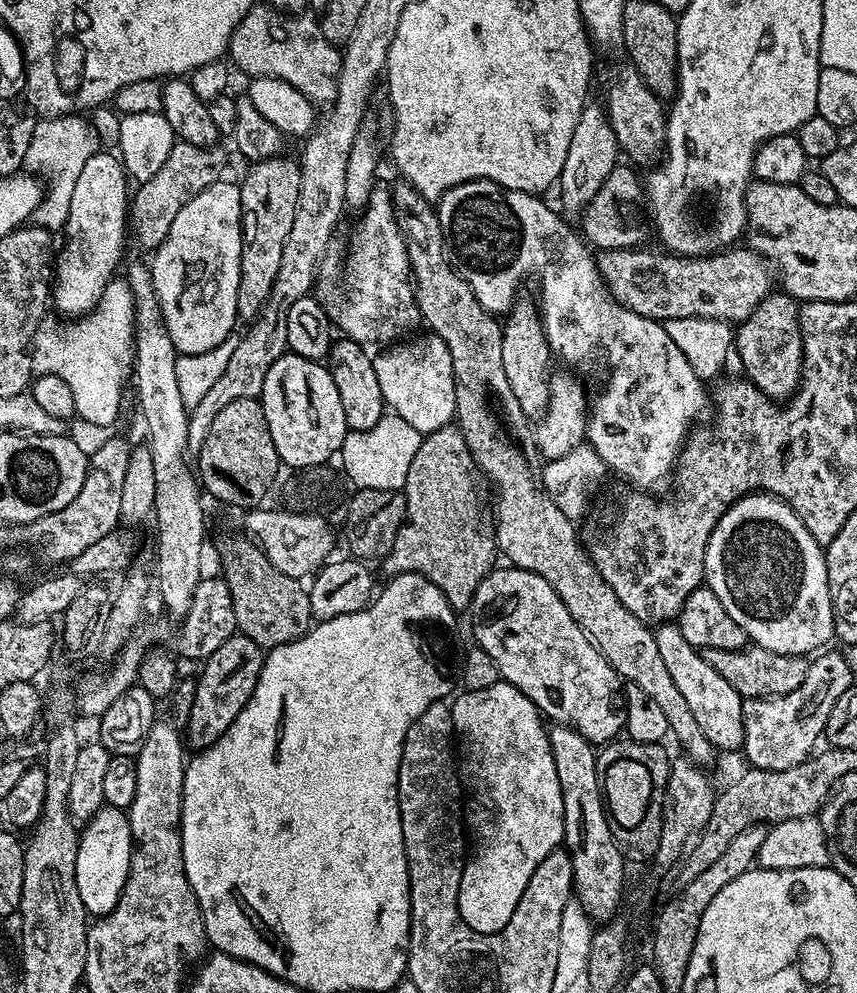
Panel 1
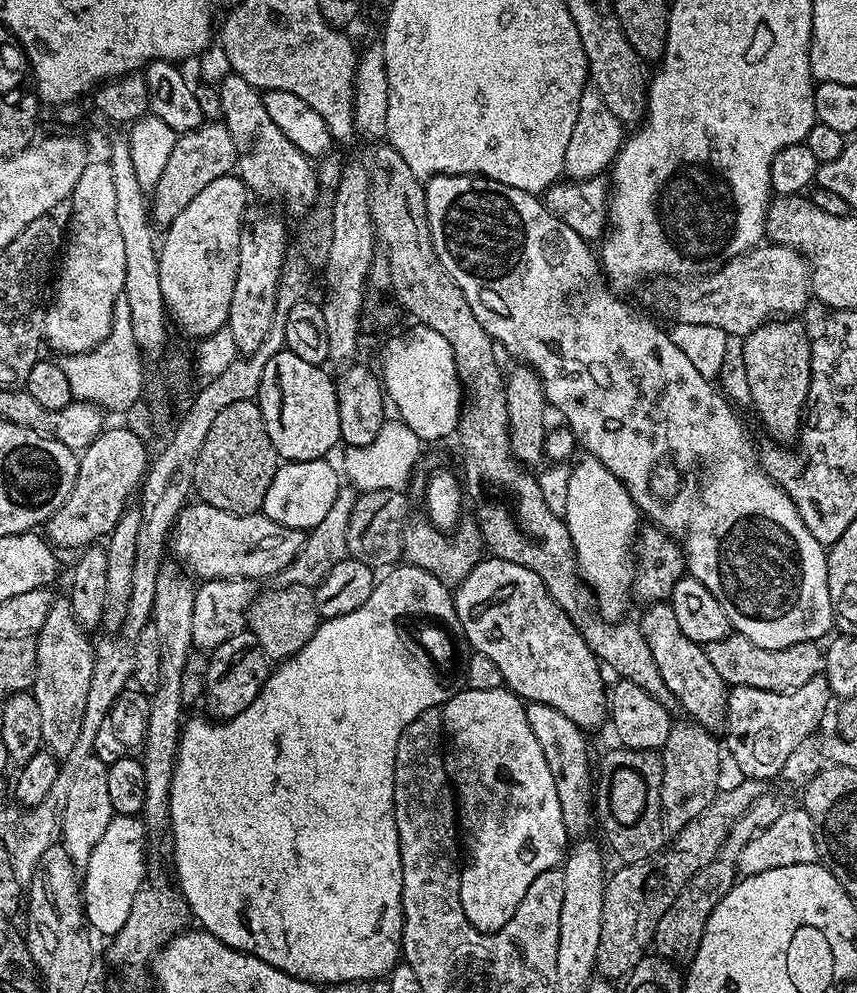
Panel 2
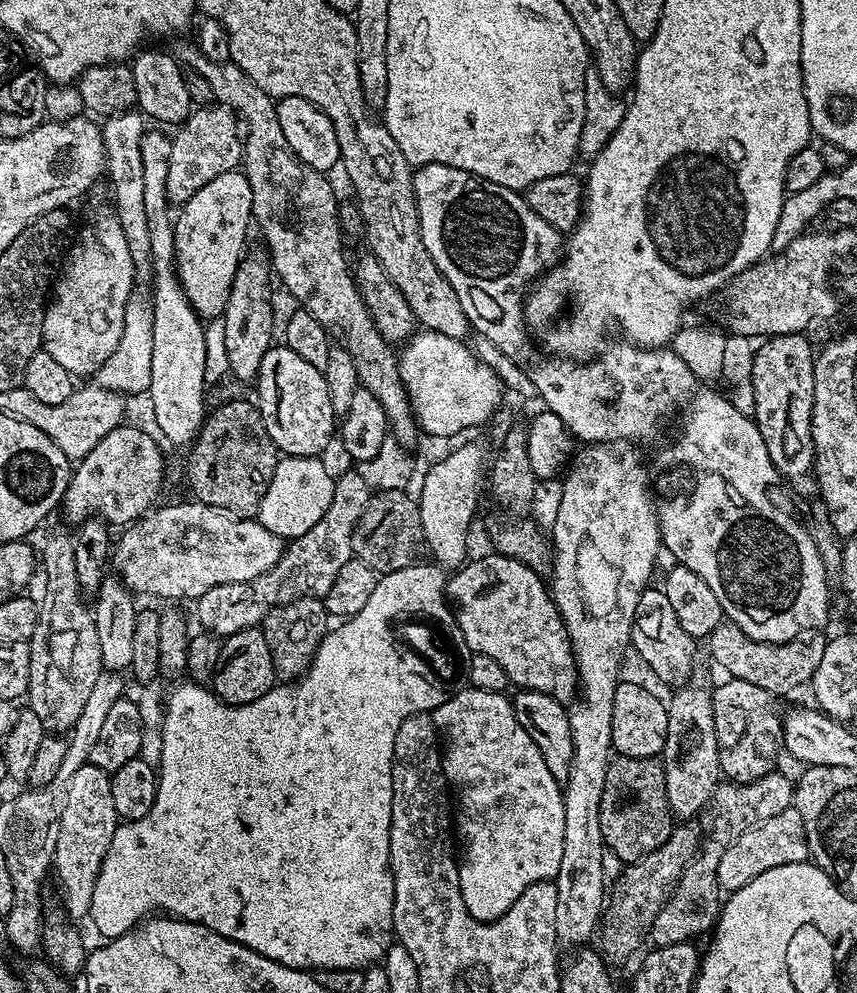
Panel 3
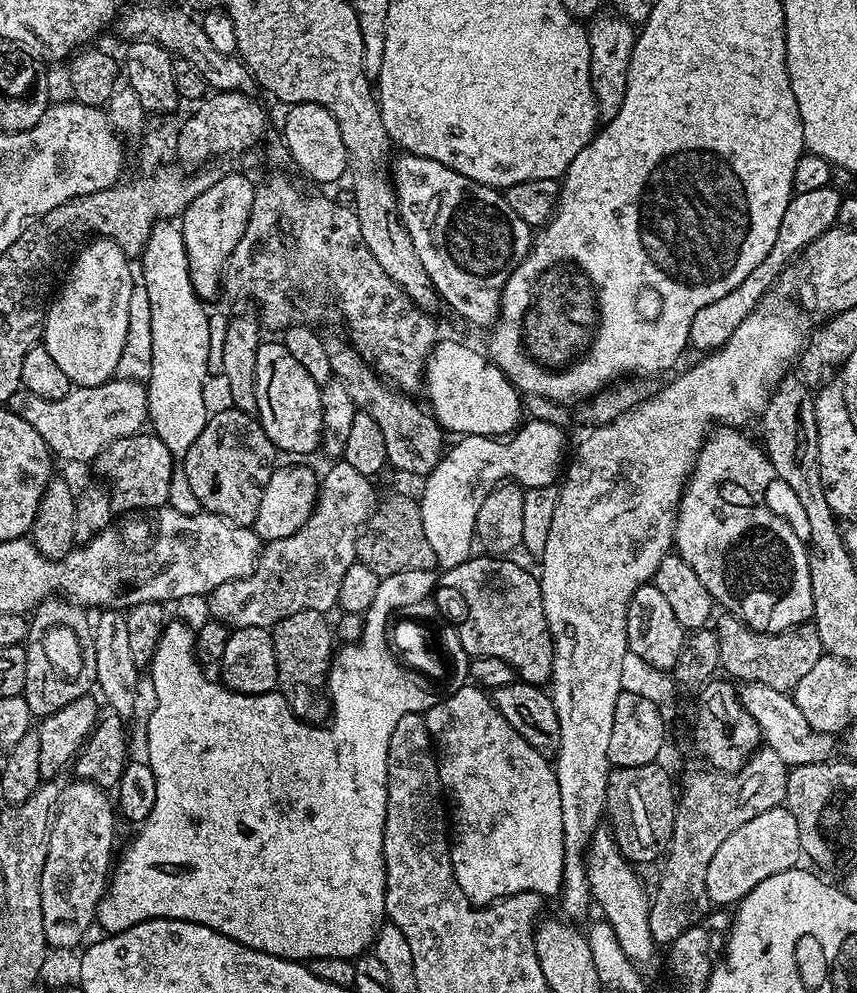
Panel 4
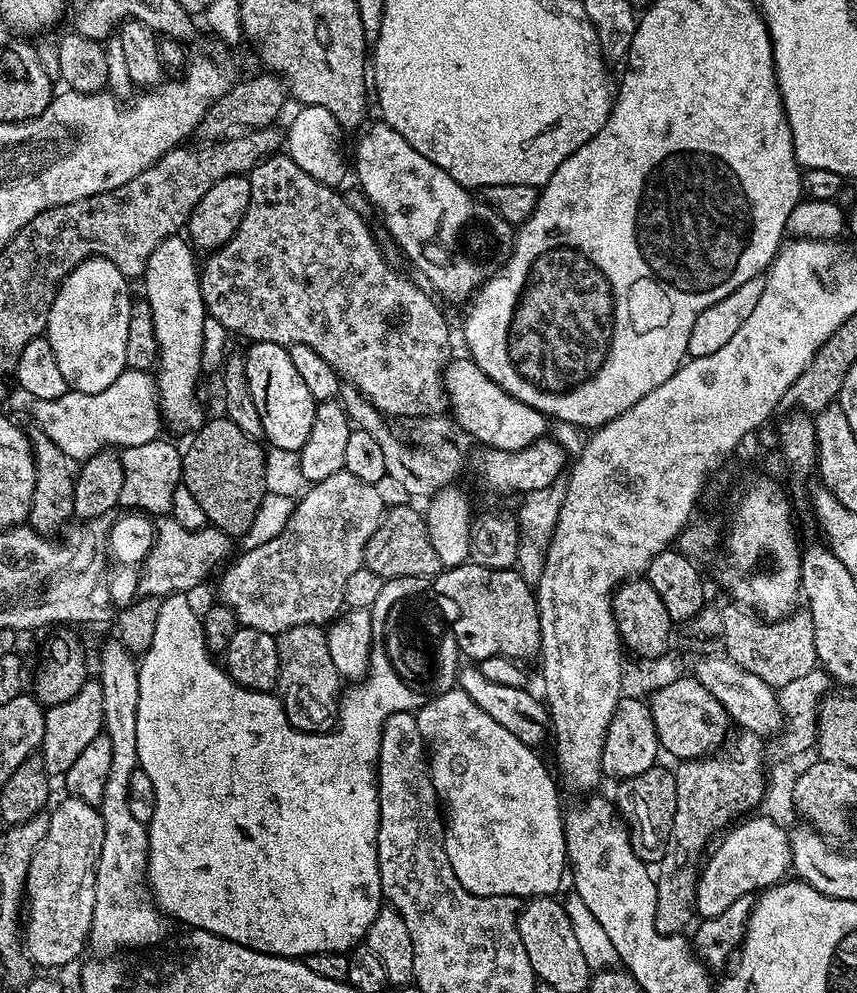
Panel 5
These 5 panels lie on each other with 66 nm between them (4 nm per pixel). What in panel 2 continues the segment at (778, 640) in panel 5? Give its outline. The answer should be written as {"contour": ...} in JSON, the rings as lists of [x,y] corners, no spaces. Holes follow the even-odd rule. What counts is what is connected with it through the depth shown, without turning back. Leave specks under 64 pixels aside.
{"contour":[[[729,634],[718,642],[703,645],[706,658],[710,658],[710,666],[718,670],[724,683],[736,687],[753,687],[759,690],[788,693],[798,690],[814,676],[821,675],[825,667],[825,653],[817,641],[798,642],[794,646],[786,646],[778,650],[766,650],[750,638],[739,634]]]}

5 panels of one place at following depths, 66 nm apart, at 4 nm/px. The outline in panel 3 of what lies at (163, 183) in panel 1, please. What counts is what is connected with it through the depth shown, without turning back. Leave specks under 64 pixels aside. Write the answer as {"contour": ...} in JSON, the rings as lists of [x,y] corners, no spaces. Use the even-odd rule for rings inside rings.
{"contour":[[[221,106],[197,107],[192,115],[175,129],[171,137],[169,173],[166,175],[167,199],[169,205],[182,206],[206,182],[214,182],[218,174],[235,172],[244,159],[245,137],[242,124],[236,113]]]}

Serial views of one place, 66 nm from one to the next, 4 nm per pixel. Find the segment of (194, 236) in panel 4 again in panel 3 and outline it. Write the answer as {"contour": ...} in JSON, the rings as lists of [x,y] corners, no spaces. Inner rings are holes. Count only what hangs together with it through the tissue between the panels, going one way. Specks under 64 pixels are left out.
{"contour":[[[243,171],[227,172],[226,174],[218,174],[218,178],[214,178],[214,182],[206,182],[206,186],[202,186],[202,190],[198,190],[198,194],[194,194],[194,198],[190,198],[179,209],[179,214],[175,217],[175,234],[174,234],[174,250],[176,251],[175,260],[175,276],[180,281],[181,288],[186,298],[189,300],[189,306],[192,307],[197,315],[201,318],[220,318],[224,315],[224,307],[230,298],[230,286],[234,282],[234,274],[238,270],[242,257],[245,255],[244,239],[248,236],[248,226],[253,223],[251,210],[251,188],[244,176]]]}

